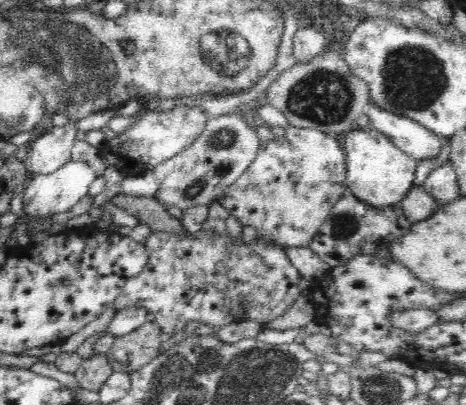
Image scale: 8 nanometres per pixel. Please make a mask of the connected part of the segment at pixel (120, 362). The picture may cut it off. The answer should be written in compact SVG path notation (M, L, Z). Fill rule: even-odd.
M147 322L130 334L117 337L106 354L114 372L133 374L160 356L164 337L153 322Z

